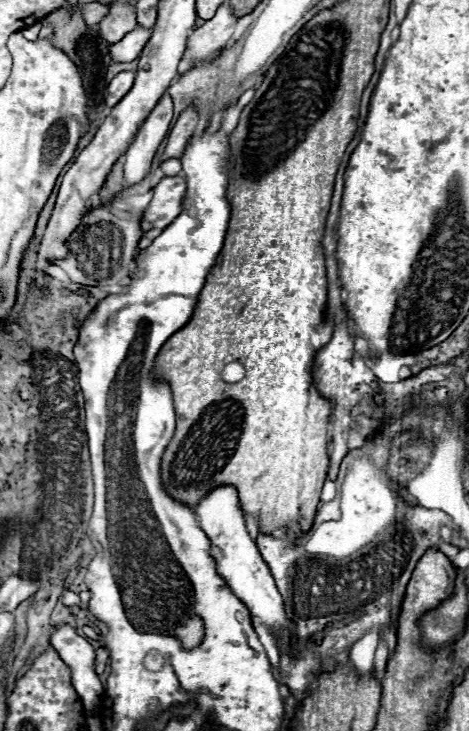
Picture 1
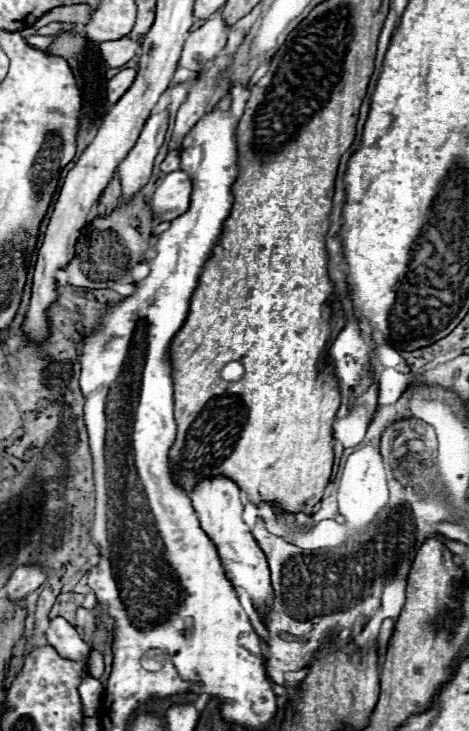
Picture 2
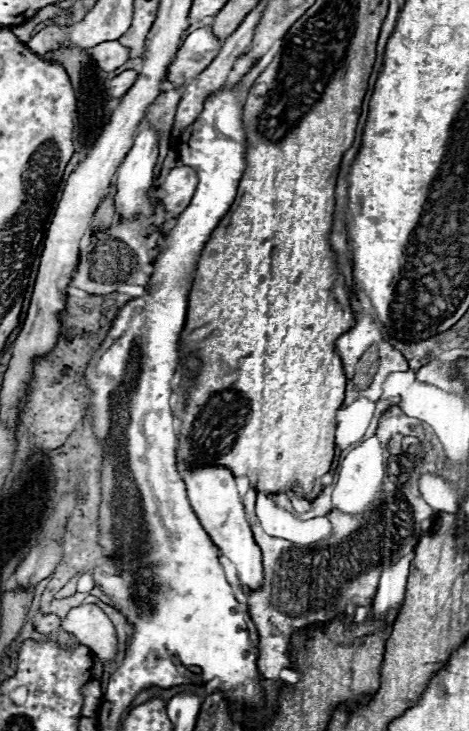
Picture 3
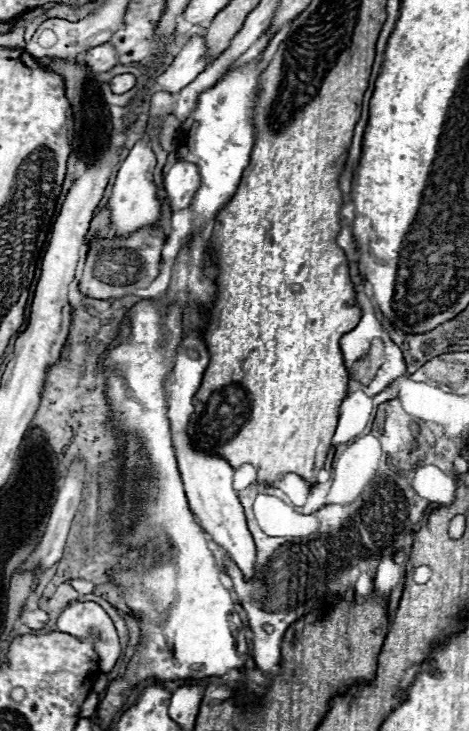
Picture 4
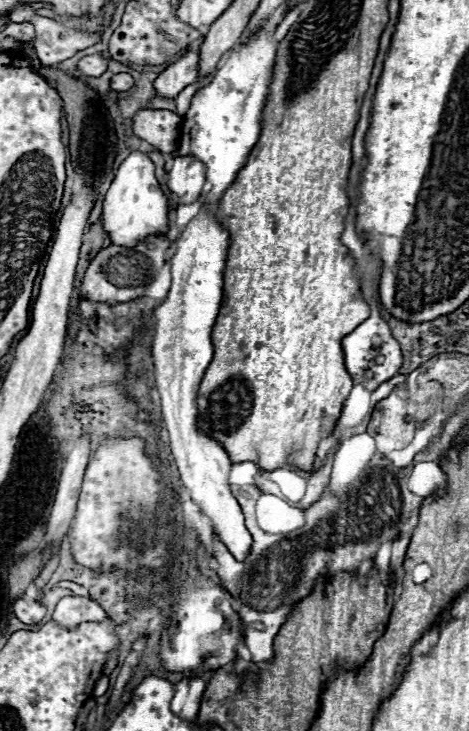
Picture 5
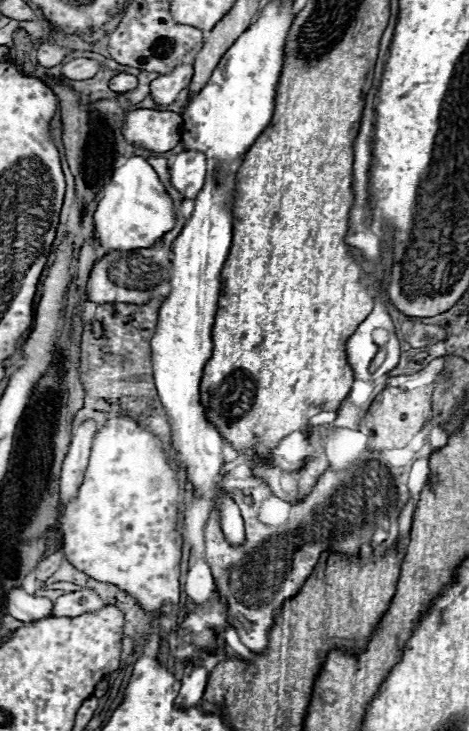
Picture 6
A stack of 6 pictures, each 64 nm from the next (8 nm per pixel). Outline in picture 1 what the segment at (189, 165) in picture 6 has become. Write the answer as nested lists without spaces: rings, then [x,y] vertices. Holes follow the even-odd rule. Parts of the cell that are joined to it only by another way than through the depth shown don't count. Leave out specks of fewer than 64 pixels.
[[[164,176],[154,188],[154,196],[144,210],[144,220],[150,222],[152,228],[166,228],[182,212],[184,194],[184,176]]]

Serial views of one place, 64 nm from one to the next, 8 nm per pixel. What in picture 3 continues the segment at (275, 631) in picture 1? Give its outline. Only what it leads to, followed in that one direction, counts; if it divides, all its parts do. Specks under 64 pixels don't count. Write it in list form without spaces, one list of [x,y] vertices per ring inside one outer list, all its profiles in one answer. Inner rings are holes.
[[[186,466],[184,482],[192,510],[196,512],[200,524],[204,526],[212,542],[224,552],[228,560],[234,562],[240,584],[248,588],[258,588],[258,584],[262,584],[264,580],[262,552],[252,538],[250,524],[246,522],[244,506],[234,484],[234,474],[224,466]]]

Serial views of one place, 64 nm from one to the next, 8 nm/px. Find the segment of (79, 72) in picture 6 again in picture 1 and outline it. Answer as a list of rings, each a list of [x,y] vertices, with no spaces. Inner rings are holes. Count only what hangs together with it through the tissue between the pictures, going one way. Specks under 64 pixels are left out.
[[[134,28],[130,34],[126,34],[120,42],[114,42],[108,46],[112,62],[132,62],[138,58],[138,52],[142,52],[146,40],[150,38],[152,28]]]

